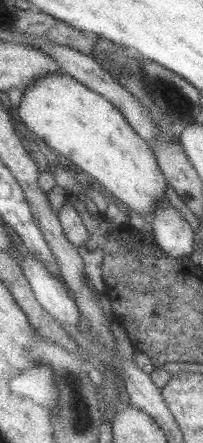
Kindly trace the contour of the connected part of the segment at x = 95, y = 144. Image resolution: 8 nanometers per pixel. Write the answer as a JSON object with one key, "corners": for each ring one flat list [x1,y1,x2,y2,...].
{"corners":[[49,73,33,79,22,91,22,96,17,106,17,113,31,133,37,135,37,141,47,143,57,153,65,155,73,165,81,171,89,173,95,179,95,185,103,187,112,197,121,201,127,209,139,213,145,220,151,219,153,205,165,198,167,180,157,168,157,160,151,152,150,145,139,137,135,130,127,123,121,112,104,97,91,91,69,74]]}

